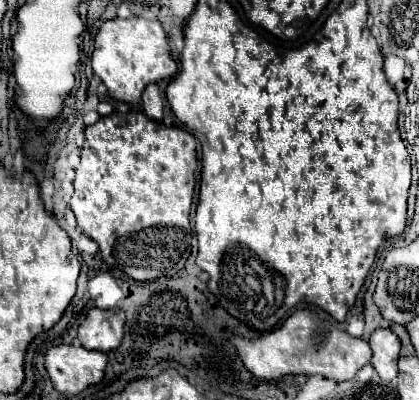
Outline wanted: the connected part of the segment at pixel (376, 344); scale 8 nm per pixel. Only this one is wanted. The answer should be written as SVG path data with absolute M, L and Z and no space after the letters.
M379 328L371 334L371 350L373 350L373 368L383 380L393 380L397 376L397 360L401 342L389 328Z

